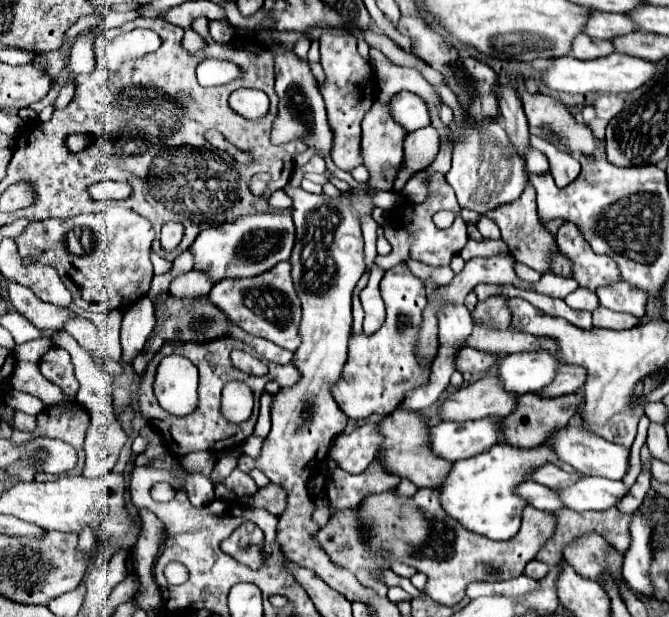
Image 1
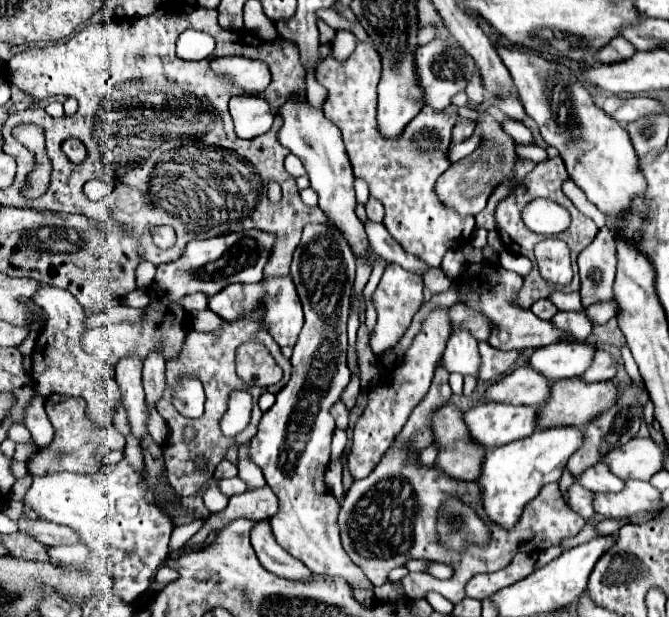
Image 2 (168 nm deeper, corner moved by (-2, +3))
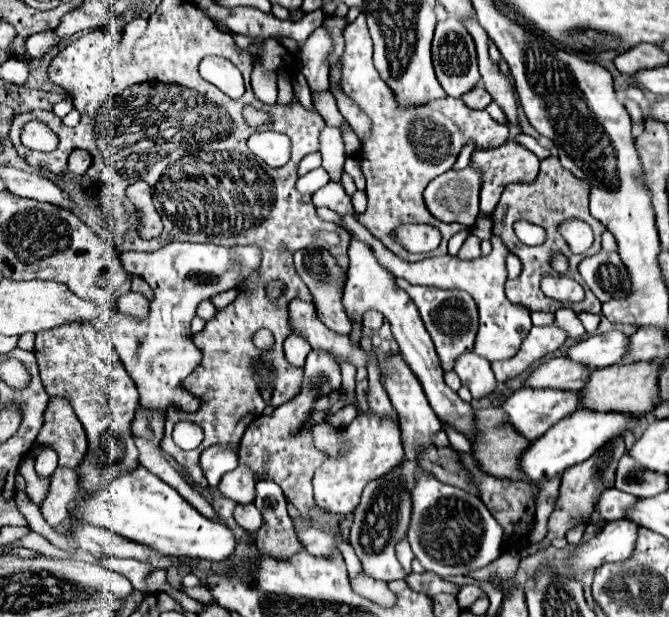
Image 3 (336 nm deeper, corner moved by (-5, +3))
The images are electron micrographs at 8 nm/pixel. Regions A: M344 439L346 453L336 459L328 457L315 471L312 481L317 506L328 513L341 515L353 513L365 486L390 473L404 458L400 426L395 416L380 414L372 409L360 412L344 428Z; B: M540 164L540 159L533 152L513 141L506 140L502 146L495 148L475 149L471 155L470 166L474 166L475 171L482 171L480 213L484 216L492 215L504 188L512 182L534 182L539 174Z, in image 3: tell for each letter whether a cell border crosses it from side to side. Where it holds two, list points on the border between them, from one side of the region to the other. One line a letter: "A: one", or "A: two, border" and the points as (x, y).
A: one
B: one

